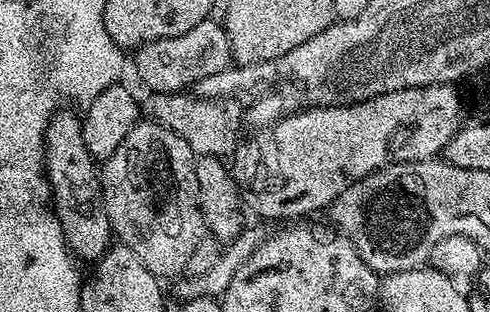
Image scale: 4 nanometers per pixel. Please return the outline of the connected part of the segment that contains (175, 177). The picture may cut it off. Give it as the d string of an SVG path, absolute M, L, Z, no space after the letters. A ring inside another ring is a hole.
M142 119L100 169L102 201L106 204L113 236L121 244L127 245L142 260L144 267L148 267L148 271L152 271L159 279L167 279L173 273L181 274L196 243L204 235L202 206L198 204L195 193L198 187L195 160L192 147L180 134L153 119Z

